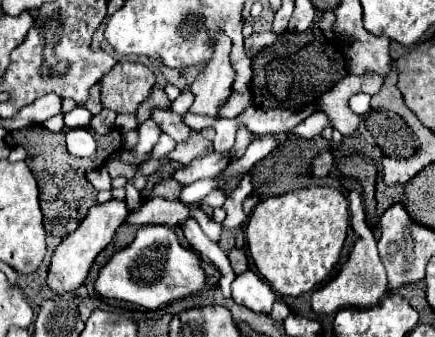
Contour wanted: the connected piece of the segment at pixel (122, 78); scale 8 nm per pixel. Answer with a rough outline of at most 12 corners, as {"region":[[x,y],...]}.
{"region":[[117,62],[101,80],[101,102],[131,114],[149,96],[155,74]]}

